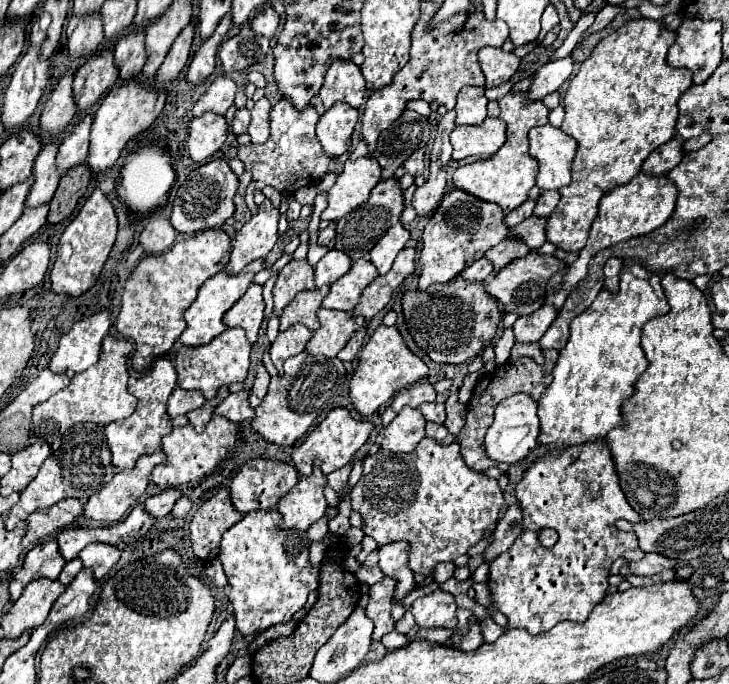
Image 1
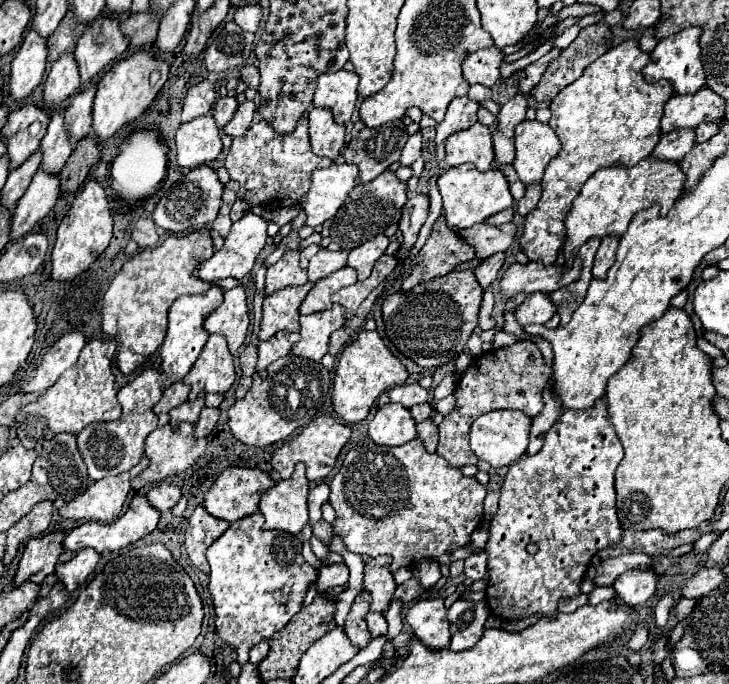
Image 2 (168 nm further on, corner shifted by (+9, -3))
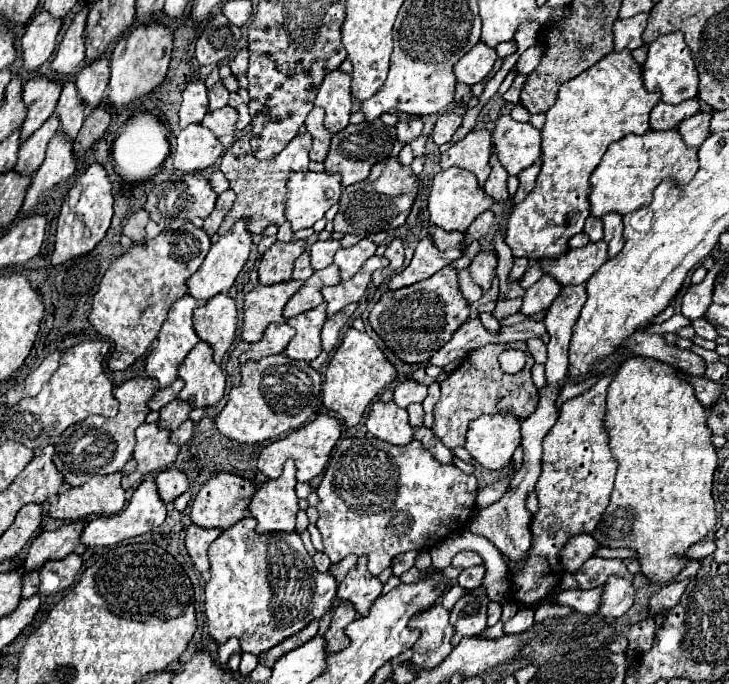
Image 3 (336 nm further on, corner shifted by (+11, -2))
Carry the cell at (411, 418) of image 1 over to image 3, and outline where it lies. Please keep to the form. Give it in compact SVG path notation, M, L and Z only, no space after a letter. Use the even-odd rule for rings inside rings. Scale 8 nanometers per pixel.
M393 401L373 403L365 425L373 437L393 445L407 445L413 439L413 427L409 425L407 411L397 407Z

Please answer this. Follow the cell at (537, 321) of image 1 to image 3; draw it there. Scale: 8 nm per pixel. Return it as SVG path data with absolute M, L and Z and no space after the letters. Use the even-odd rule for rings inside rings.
M543 275L531 289L527 289L527 293L523 297L523 305L519 311L527 317L543 313L557 299L559 291L561 291L561 285L555 283L555 279L549 279L547 275Z

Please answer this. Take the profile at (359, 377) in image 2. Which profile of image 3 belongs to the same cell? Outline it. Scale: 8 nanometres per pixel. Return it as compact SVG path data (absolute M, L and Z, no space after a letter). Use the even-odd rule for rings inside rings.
M349 327L339 343L339 347L333 351L325 381L323 381L323 405L333 411L339 419L343 419L349 427L357 425L367 409L367 405L383 393L383 389L397 377L395 367L387 361L383 351L377 347L377 343L365 333Z

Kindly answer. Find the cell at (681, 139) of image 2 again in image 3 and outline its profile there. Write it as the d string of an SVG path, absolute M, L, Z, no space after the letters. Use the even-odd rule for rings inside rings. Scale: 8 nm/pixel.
M699 111L697 115L685 119L677 131L683 139L683 143L687 143L687 147L699 147L705 137L709 135L709 119L711 119L711 113L705 113L705 111Z

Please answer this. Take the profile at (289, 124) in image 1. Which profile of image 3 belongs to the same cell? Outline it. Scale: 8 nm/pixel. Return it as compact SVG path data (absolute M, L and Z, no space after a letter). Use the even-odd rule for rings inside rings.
M251 131L243 133L241 137L235 139L235 143L221 157L221 167L219 169L225 173L227 181L231 183L231 189L237 195L233 209L227 213L225 221L221 223L223 225L219 229L221 237L241 217L245 217L249 221L249 231L253 231L253 233L263 233L265 227L269 227L271 223L283 225L285 223L285 199L287 199L287 179L289 179L289 173L293 173L293 171L307 171L309 169L311 135L307 131L295 135L291 139L291 143L277 157L263 159L263 161L255 159L255 155L251 151L251 145L249 145L251 137L253 137Z

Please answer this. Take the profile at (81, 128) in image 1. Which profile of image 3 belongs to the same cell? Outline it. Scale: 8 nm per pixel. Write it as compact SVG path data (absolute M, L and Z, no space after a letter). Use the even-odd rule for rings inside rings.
M107 57L85 65L77 73L75 85L77 85L81 101L87 107L87 113L97 109L103 103L107 83L109 83L109 59Z

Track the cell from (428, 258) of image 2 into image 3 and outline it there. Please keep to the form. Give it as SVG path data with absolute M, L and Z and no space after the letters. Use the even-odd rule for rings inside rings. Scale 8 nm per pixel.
M425 237L425 239L419 241L409 267L391 277L389 289L401 289L401 287L419 283L423 279L429 279L431 275L435 275L439 269L447 267L457 257L461 257L461 251L457 251L457 249L439 251L435 247L433 239L431 237Z

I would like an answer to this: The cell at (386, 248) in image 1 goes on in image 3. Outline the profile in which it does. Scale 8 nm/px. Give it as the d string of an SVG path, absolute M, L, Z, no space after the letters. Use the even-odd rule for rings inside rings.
M361 239L349 249L339 249L335 255L335 265L341 269L341 279L351 279L357 269L361 269L361 265L375 253L375 249L377 245L371 239Z

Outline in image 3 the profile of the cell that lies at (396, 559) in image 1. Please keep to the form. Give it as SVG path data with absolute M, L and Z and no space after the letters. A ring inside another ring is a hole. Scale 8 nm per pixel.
M361 557L357 565L347 573L347 577L339 583L337 597L351 601L357 613L365 617L373 601L381 595L381 589L383 589L383 583L367 571L367 559Z

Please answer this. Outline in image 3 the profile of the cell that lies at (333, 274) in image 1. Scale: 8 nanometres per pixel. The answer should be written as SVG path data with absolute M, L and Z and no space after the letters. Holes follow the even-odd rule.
M327 239L327 241L315 241L311 247L311 267L315 271L325 269L327 265L333 263L333 255L341 249L339 241Z

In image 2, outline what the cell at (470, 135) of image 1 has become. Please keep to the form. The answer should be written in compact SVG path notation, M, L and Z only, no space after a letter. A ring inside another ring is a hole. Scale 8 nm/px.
M473 124L467 130L461 130L447 138L447 156L445 162L449 166L461 166L465 162L475 164L477 170L491 170L493 162L493 140L491 130L483 124Z

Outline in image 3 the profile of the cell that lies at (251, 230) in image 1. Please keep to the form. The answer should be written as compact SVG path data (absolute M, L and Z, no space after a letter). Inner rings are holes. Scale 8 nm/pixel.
M239 219L231 231L227 235L223 235L215 245L211 245L203 265L199 267L197 273L193 273L189 279L187 279L187 287L189 287L189 295L197 297L197 299L211 299L219 293L227 293L231 289L231 285L235 283L237 275L241 273L243 265L247 263L249 259L249 253L251 253L251 247L253 247L253 241L251 241L251 231L247 229L247 219Z

